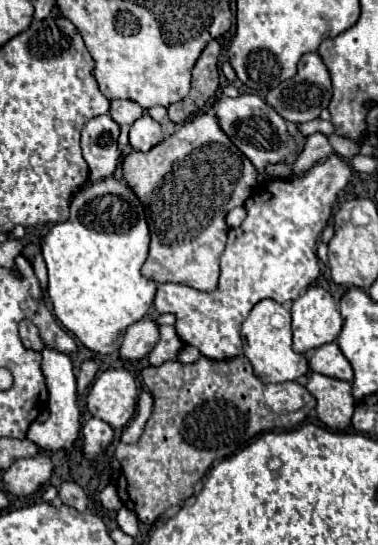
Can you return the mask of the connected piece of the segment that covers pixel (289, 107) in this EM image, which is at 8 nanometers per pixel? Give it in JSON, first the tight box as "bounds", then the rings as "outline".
{"bounds":[266,52,332,124],"outline":[[[312,52],[312,54],[304,54],[300,64],[298,64],[298,72],[294,78],[286,80],[286,82],[280,82],[276,88],[270,90],[266,102],[284,118],[284,120],[290,120],[290,122],[296,122],[296,124],[302,124],[302,122],[308,122],[308,120],[314,120],[320,116],[320,112],[324,108],[328,108],[332,100],[332,82],[330,82],[330,72],[326,68],[326,64],[322,62],[320,54]]]}

